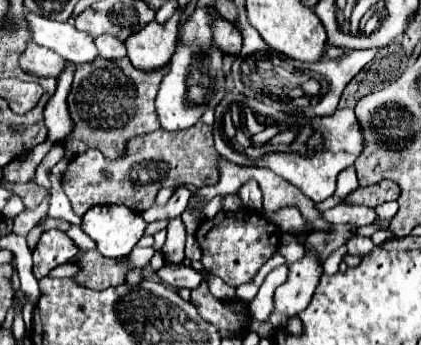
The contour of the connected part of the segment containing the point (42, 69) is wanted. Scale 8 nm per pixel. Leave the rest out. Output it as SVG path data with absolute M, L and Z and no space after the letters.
M34 42L26 44L26 50L22 52L18 62L26 74L52 76L52 78L58 78L58 74L64 70L64 64L66 64L66 60L62 60L62 56L58 56L56 52L42 48Z

